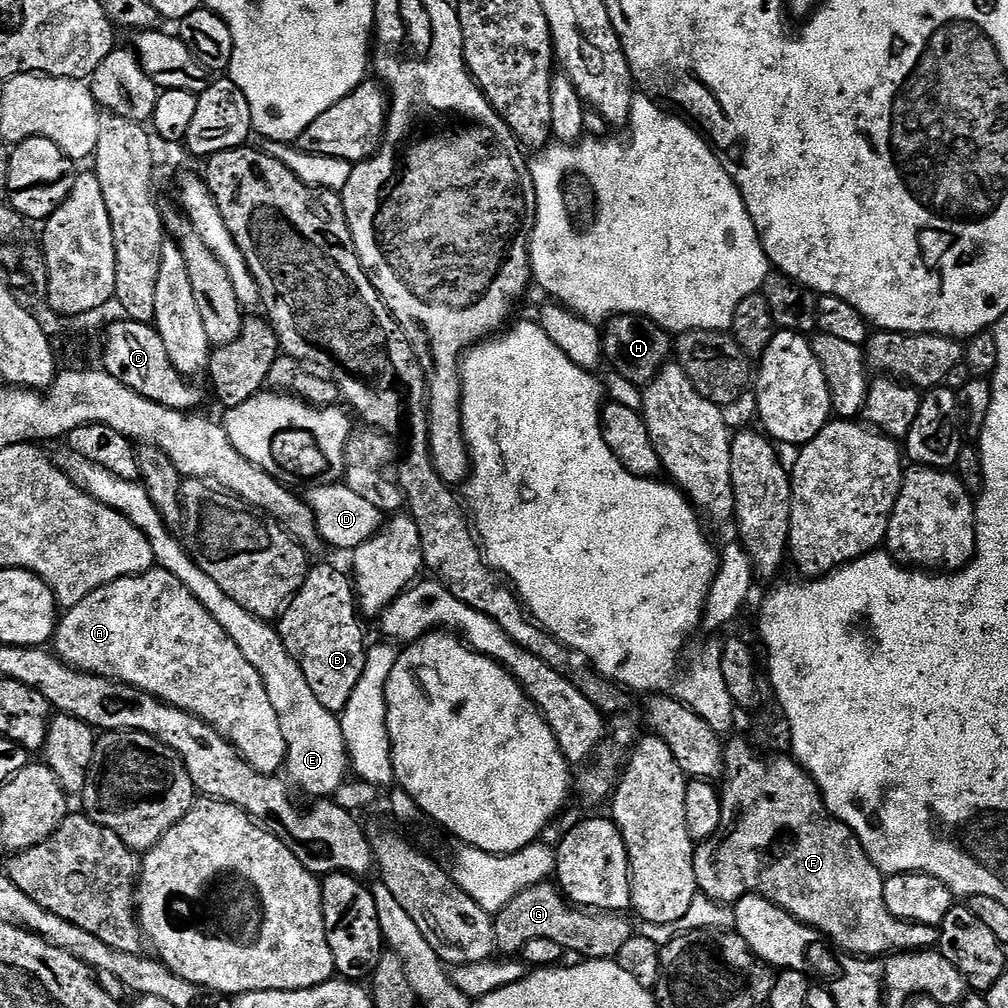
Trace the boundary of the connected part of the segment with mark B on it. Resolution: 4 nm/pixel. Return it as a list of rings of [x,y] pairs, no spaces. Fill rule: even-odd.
[[[320,564],[317,568],[315,565],[278,620],[282,642],[298,662],[306,682],[310,682],[310,690],[332,710],[350,702],[366,661],[364,632],[356,617],[358,597],[353,581],[345,576],[328,564]]]

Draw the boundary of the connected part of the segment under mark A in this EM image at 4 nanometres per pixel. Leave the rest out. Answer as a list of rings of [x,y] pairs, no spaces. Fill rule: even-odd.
[[[153,566],[140,576],[118,578],[82,598],[82,602],[59,617],[55,644],[55,655],[65,664],[82,672],[105,676],[107,680],[119,680],[122,684],[141,688],[175,708],[202,718],[236,747],[251,768],[264,776],[279,773],[285,767],[286,738],[282,738],[278,714],[274,706],[270,706],[258,670],[242,658],[242,650],[232,646],[226,630],[214,622],[206,606],[202,606],[202,602],[198,602],[198,598],[194,598],[194,594],[190,594],[190,590],[186,590],[186,586],[182,586],[182,582],[165,568]]]

